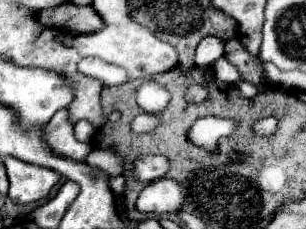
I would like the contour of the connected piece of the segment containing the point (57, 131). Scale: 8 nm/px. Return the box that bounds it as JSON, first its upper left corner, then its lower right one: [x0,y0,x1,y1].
[42,109,88,161]

